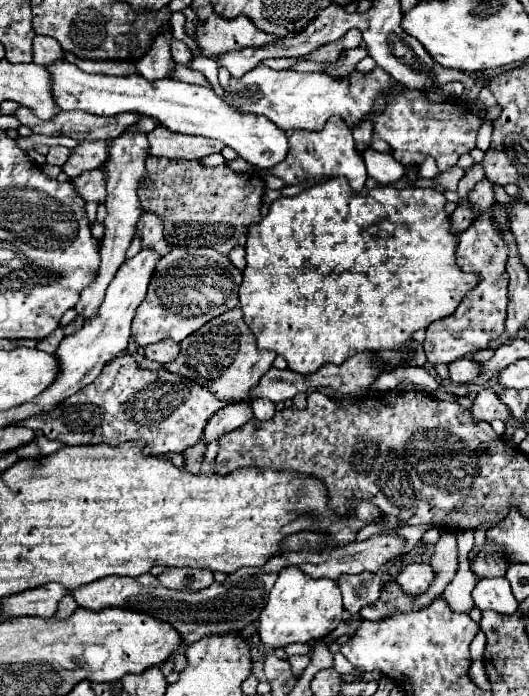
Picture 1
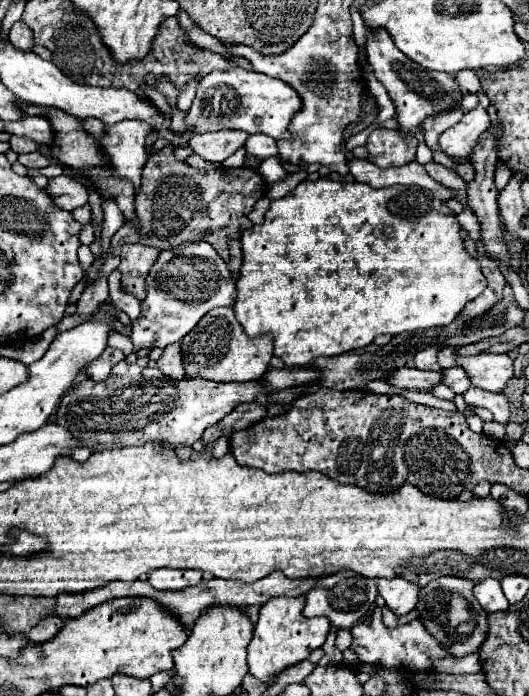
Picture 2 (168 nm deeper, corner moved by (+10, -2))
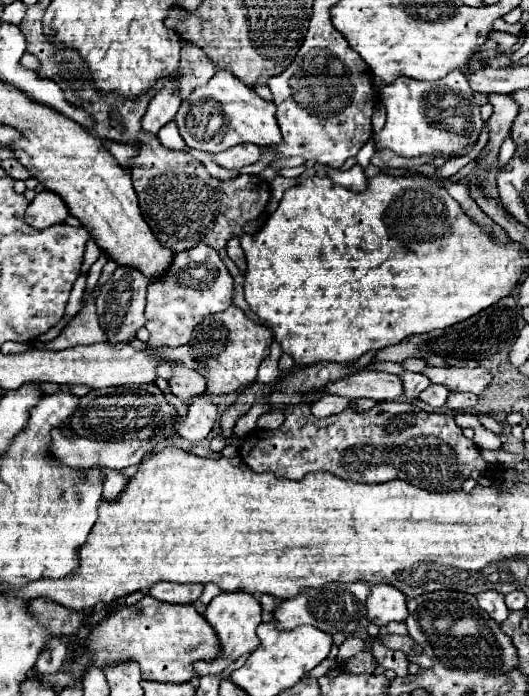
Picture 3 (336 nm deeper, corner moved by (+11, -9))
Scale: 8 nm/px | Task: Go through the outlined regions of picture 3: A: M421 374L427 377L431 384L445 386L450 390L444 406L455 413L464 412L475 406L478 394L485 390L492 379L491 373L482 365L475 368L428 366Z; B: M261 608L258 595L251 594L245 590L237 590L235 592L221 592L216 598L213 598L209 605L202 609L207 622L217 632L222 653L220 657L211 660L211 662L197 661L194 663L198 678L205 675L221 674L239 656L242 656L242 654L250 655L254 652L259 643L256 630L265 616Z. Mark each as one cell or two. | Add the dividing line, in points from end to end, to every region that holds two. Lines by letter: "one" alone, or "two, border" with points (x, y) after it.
A: two, border (450, 393), (469, 392), (477, 395)
B: one

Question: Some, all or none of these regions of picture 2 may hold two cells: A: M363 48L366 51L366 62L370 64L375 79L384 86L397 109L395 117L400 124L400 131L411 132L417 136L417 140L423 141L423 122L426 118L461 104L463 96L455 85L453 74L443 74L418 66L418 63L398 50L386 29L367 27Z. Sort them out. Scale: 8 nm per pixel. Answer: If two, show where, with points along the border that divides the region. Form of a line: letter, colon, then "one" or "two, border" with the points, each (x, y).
A: one

